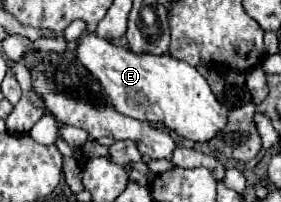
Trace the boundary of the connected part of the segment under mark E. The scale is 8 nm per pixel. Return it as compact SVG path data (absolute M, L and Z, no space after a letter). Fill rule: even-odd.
M83 30L77 40L79 62L99 78L103 92L109 96L111 104L115 104L117 112L141 122L161 122L177 136L197 144L211 140L225 126L227 116L221 112L221 104L213 96L207 80L191 64L169 54L135 54L87 30Z

